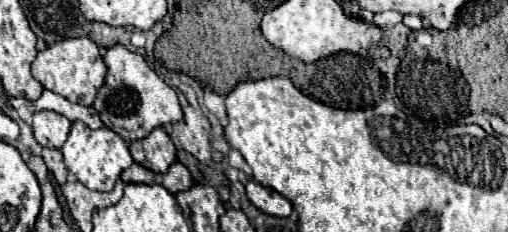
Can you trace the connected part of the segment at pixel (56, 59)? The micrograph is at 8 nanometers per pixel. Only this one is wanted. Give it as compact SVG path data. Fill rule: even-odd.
M71 37L47 45L45 51L39 51L31 63L33 77L49 91L63 95L71 103L91 105L99 87L105 81L107 67L99 53L99 47L89 37Z

